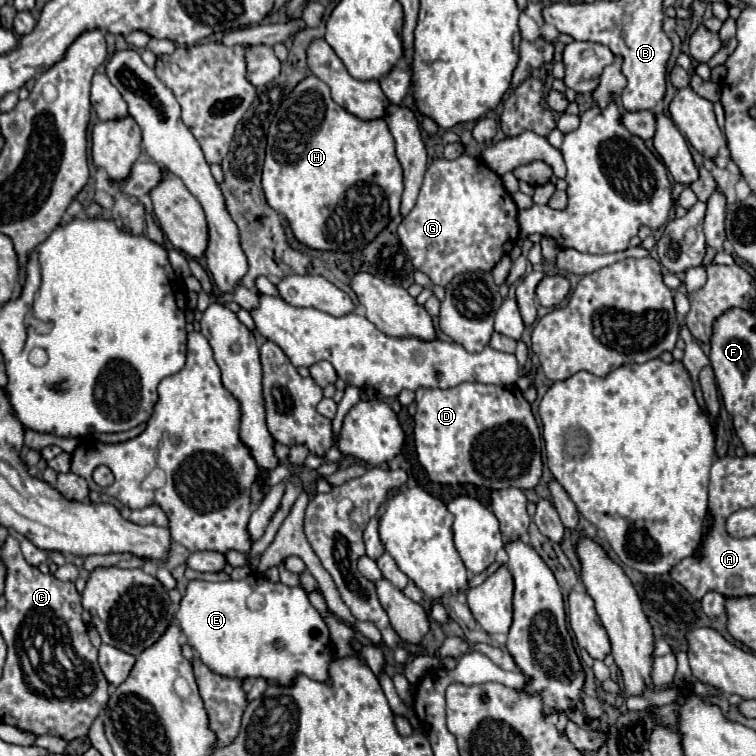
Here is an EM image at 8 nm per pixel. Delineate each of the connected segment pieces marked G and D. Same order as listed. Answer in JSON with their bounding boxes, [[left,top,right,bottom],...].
[[398,154,516,286],[414,382,544,490]]

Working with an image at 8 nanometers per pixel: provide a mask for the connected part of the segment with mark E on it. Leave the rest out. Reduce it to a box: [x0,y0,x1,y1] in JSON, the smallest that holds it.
[176,574,332,686]

